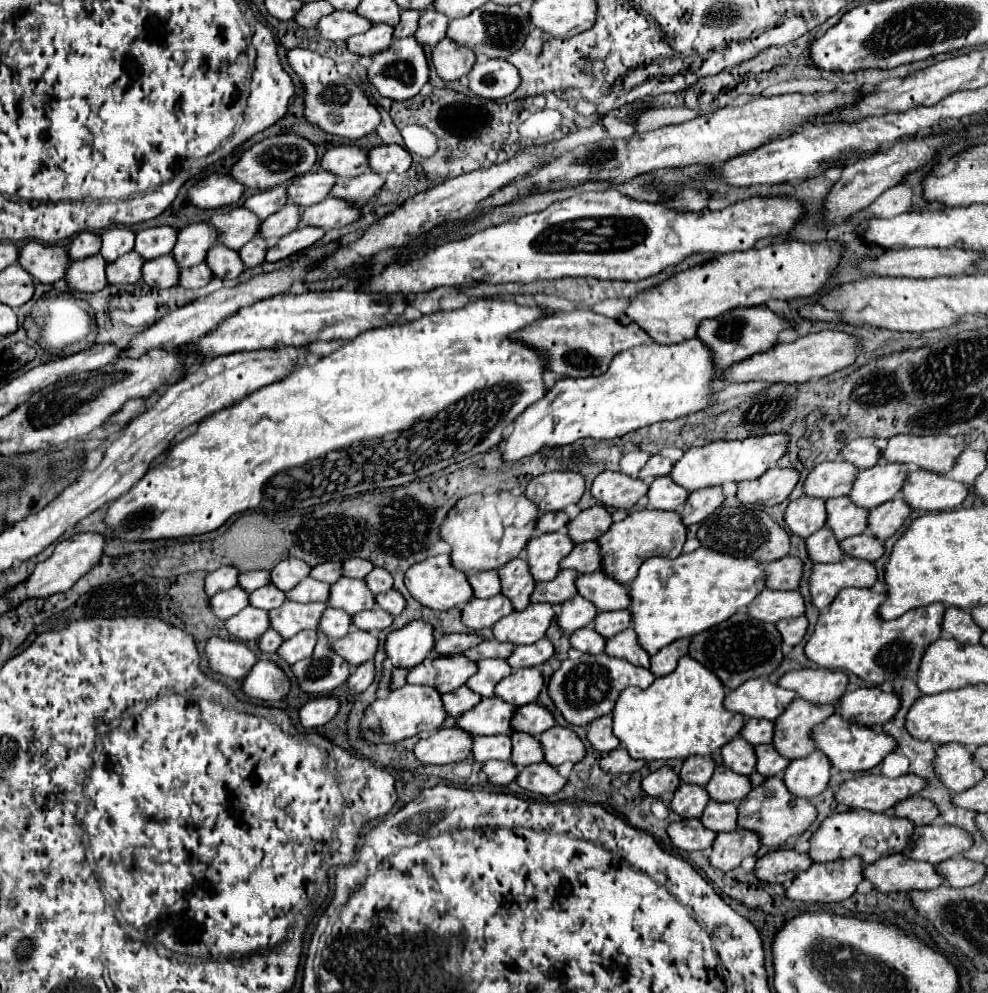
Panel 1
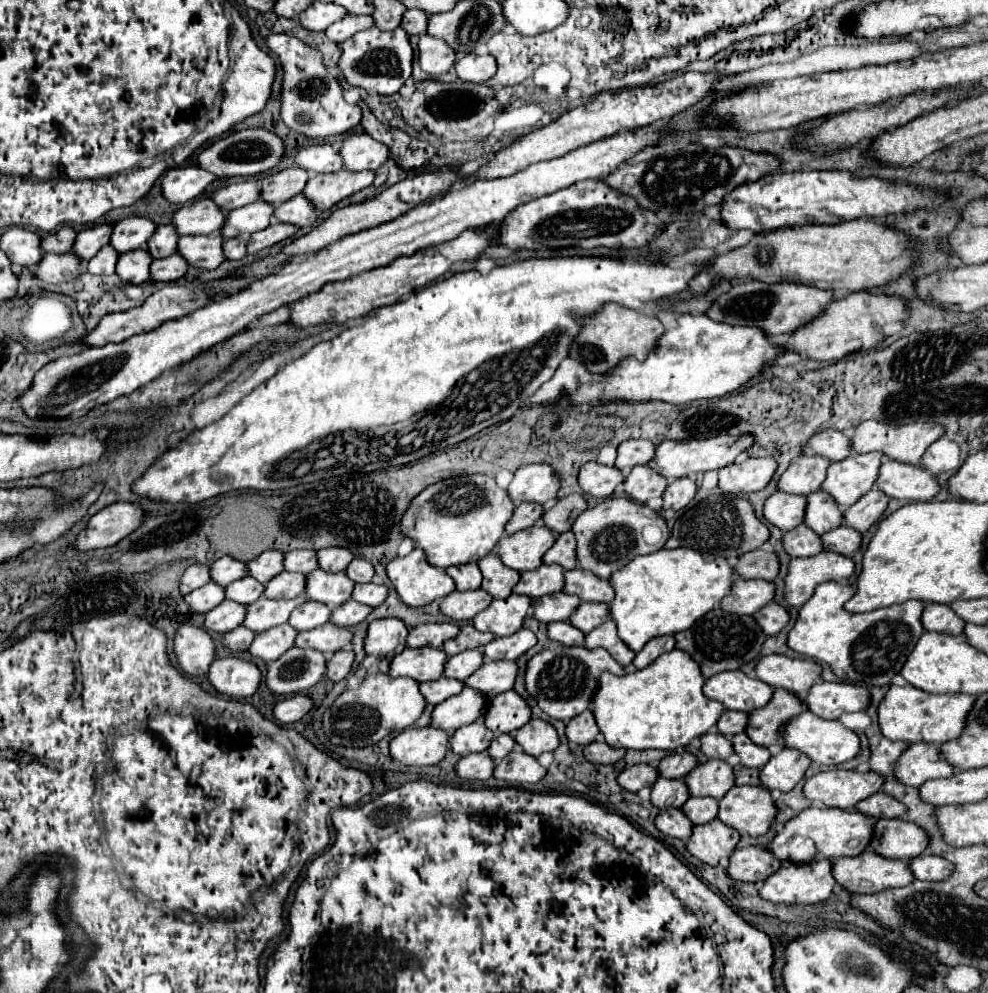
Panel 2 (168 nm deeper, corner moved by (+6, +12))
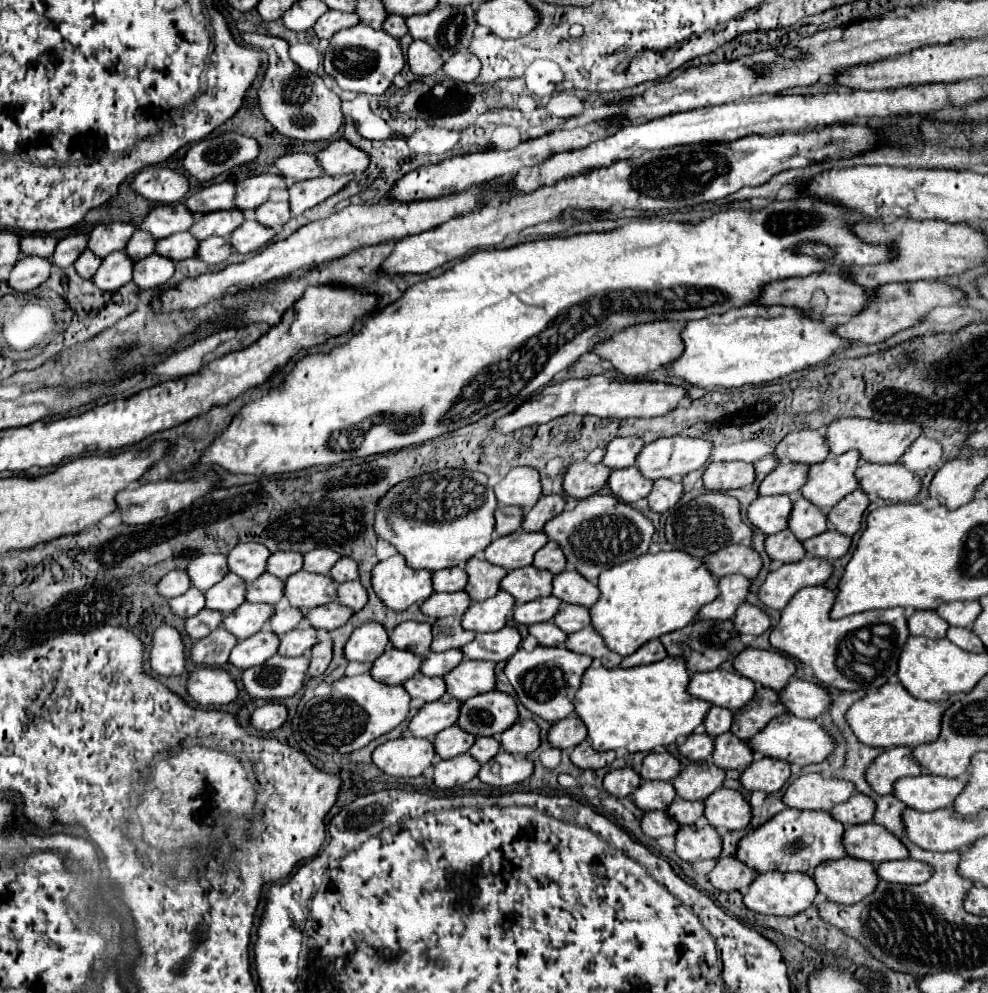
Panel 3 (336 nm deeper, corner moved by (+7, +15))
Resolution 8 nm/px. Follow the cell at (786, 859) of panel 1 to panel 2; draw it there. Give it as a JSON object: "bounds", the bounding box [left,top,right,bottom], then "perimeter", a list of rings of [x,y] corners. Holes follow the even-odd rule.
{"bounds":[727,847,781,885],"perimeter":[[[745,847],[731,853],[727,875],[733,881],[761,885],[779,867],[781,861],[773,859],[773,855],[769,855],[769,851],[765,851],[763,847]]]}

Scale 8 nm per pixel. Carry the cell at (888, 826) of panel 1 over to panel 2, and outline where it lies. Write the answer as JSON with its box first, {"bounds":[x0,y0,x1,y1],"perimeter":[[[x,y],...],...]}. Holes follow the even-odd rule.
{"bounds":[765,807,875,865],"perimeter":[[[809,807],[797,817],[789,819],[783,829],[775,833],[771,843],[765,845],[765,849],[773,853],[779,861],[789,861],[797,865],[835,857],[857,857],[869,845],[869,823],[875,823],[875,819],[865,819],[865,815],[857,815],[855,811]]]}

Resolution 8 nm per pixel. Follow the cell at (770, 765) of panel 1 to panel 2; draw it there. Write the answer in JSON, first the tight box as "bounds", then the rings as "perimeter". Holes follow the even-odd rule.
{"bounds":[731,733,771,769],"perimeter":[[[745,733],[733,735],[731,743],[733,743],[733,751],[739,755],[739,763],[743,767],[757,767],[757,769],[761,769],[769,761],[769,757],[771,757],[767,747],[755,745]]]}

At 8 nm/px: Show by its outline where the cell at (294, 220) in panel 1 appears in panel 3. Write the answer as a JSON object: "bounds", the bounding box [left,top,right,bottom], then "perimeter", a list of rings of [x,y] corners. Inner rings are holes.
{"bounds":[192,208,244,240],"perimeter":[[[234,208],[234,210],[224,210],[224,212],[208,212],[202,218],[196,220],[196,224],[192,226],[192,234],[198,240],[206,240],[210,236],[222,236],[222,238],[230,238],[230,234],[240,228],[240,224],[244,222],[244,214]]]}

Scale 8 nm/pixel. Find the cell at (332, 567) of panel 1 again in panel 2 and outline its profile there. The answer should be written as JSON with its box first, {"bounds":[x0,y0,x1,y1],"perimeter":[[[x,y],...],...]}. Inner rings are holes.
{"bounds":[283,551,317,575],"perimeter":[[[287,551],[283,557],[283,567],[285,571],[297,571],[307,575],[309,571],[317,569],[315,551]]]}

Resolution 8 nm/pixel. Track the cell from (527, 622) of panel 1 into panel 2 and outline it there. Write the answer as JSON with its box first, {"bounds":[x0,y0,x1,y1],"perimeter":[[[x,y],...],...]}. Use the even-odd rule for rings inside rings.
{"bounds":[473,595,531,637],"perimeter":[[[509,595],[507,599],[493,601],[487,609],[473,617],[473,625],[479,631],[491,631],[497,637],[513,635],[517,629],[521,629],[529,607],[531,599],[525,599],[521,595]]]}

